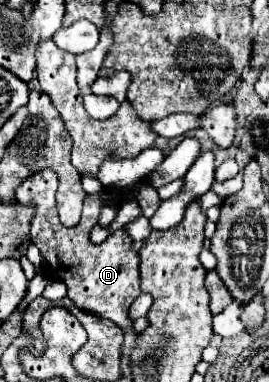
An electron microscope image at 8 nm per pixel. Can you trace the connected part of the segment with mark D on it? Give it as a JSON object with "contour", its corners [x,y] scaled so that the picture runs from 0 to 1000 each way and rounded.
{"contour":[[[156,442],[126,453],[119,463],[89,469],[82,484],[59,495],[59,526],[82,537],[134,537],[141,558],[119,579],[112,626],[149,652],[164,673],[164,720],[208,736],[230,736],[253,757],[245,777],[283,793],[290,809],[312,809],[320,819],[372,825],[387,835],[439,846],[483,846],[476,809],[491,788],[528,767],[520,762],[520,662],[491,652],[491,620],[454,599],[416,610],[394,631],[372,641],[349,641],[335,631],[335,605],[372,573],[379,537],[409,537],[424,547],[439,542],[439,516],[409,510],[409,495],[387,495],[379,510],[320,510],[312,526],[312,558],[290,594],[238,594],[216,579],[216,552],[201,505],[216,492],[216,463],[186,442]]]}

